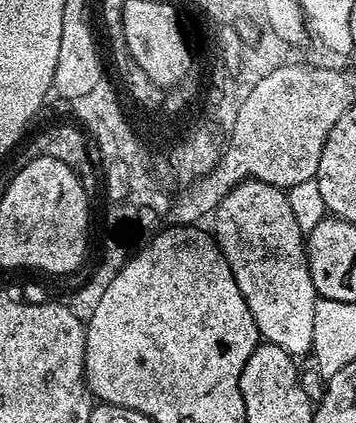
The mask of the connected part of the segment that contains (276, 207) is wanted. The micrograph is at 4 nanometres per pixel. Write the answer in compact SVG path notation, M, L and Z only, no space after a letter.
M243 180L221 200L214 211L213 221L215 243L229 263L233 279L237 279L237 287L241 287L241 295L249 307L249 315L253 315L253 323L257 323L260 338L268 345L281 347L281 351L290 357L302 359L308 356L313 343L313 311L317 294L307 266L305 235L301 227L297 227L297 218L289 207L286 192L269 183Z

